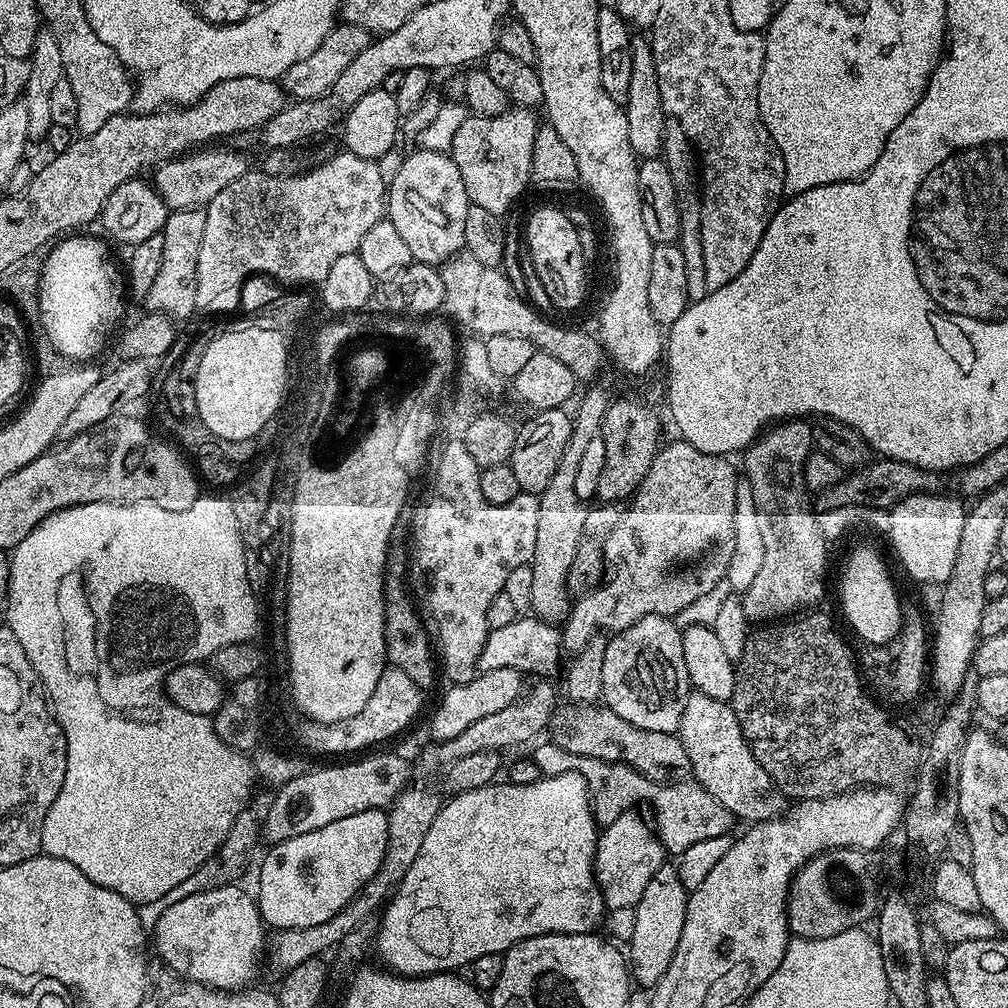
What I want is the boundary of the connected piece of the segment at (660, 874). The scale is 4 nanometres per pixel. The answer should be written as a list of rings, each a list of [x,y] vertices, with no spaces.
[[[665,862],[656,871],[654,878],[642,890],[642,898],[636,903],[634,918],[634,938],[626,946],[626,956],[630,961],[630,976],[641,989],[651,990],[666,974],[670,958],[678,950],[678,938],[682,938],[682,926],[686,922],[686,906],[689,892],[682,886],[675,867]]]

